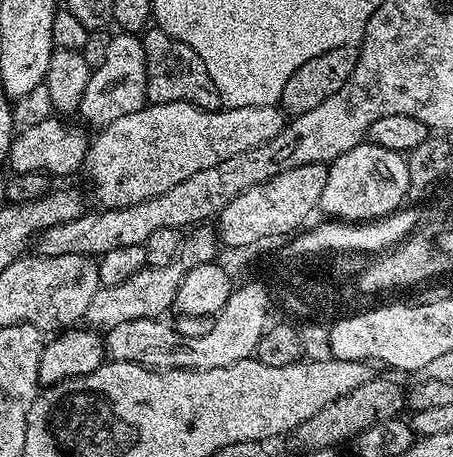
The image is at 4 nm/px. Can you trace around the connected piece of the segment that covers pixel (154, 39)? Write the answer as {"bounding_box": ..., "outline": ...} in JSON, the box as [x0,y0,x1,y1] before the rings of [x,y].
{"bounding_box":[144,29,223,111],"outline":[[[149,29],[144,32],[145,72],[147,73],[149,103],[190,103],[204,111],[220,111],[223,104],[203,57],[191,49],[191,45],[170,39],[169,34],[160,29]]]}

